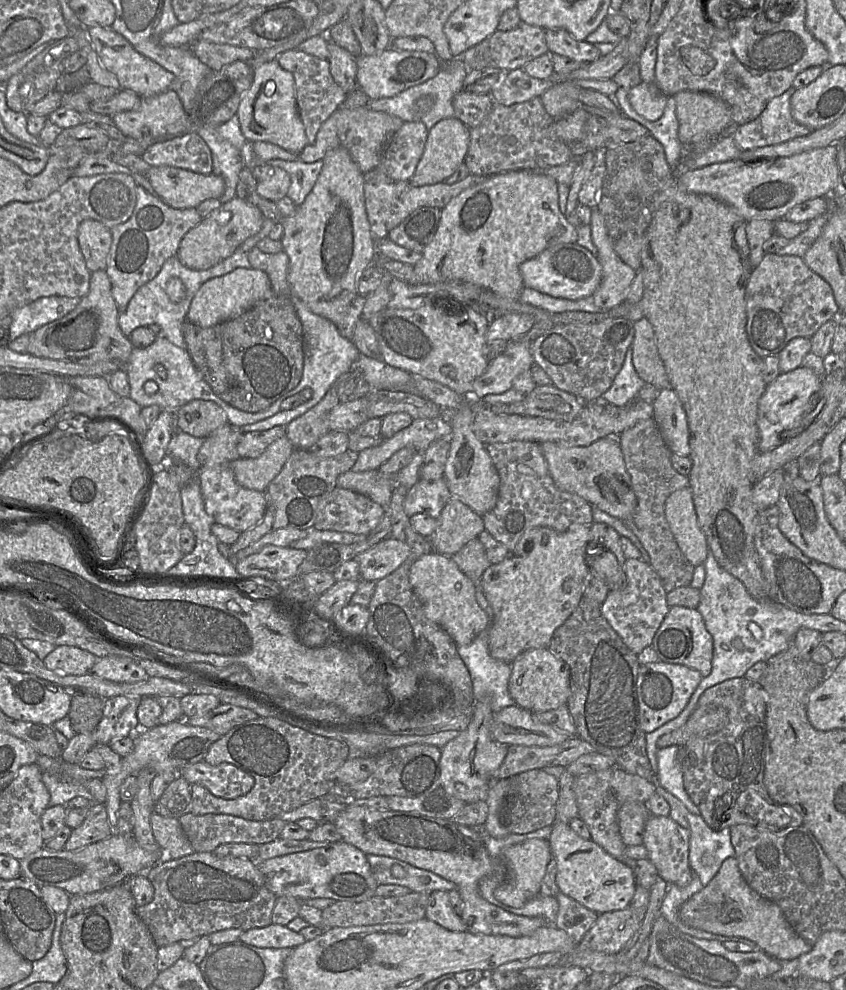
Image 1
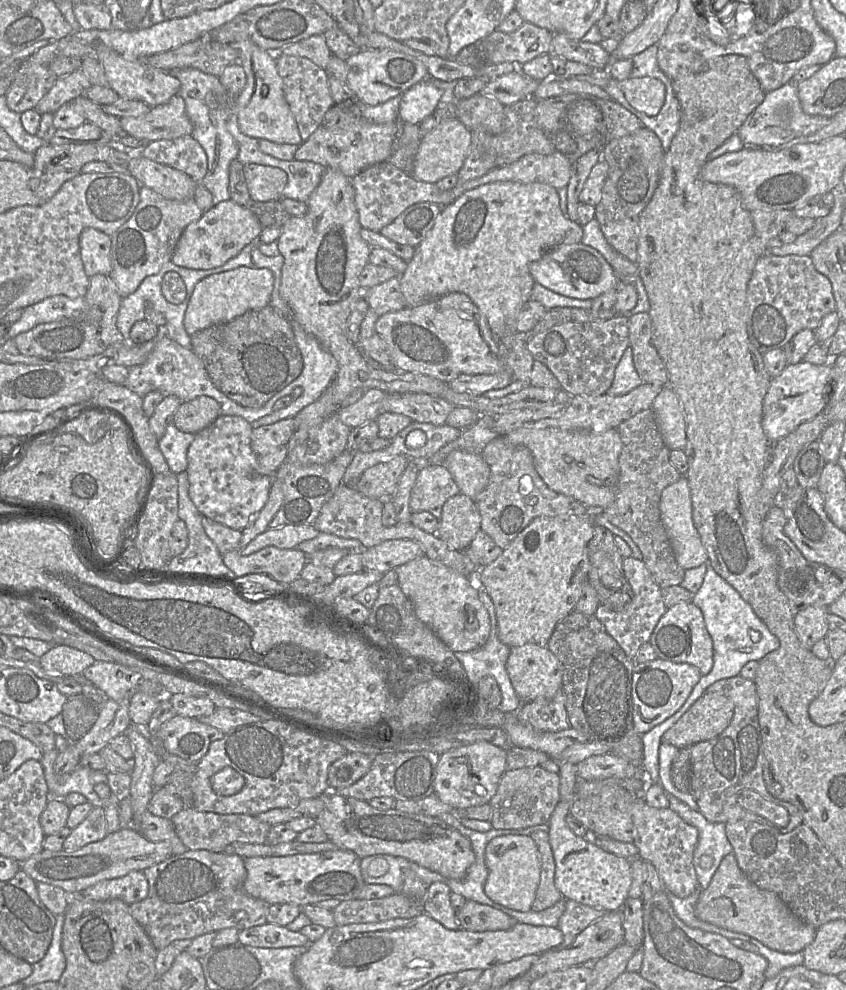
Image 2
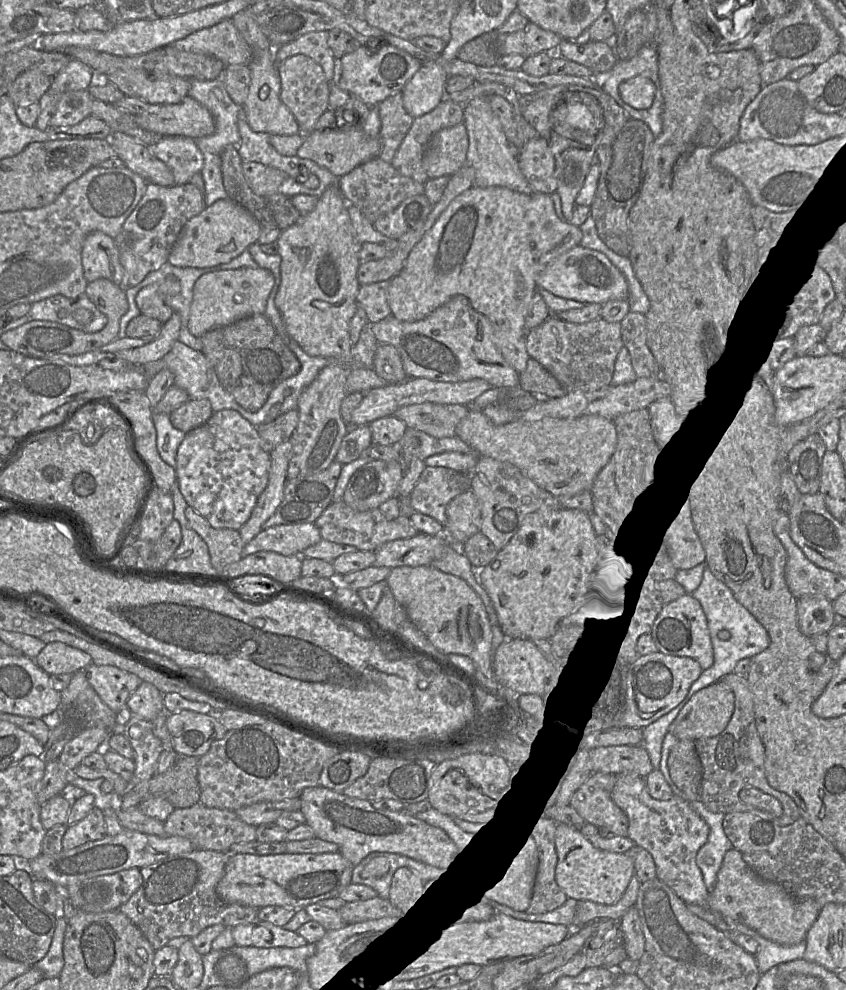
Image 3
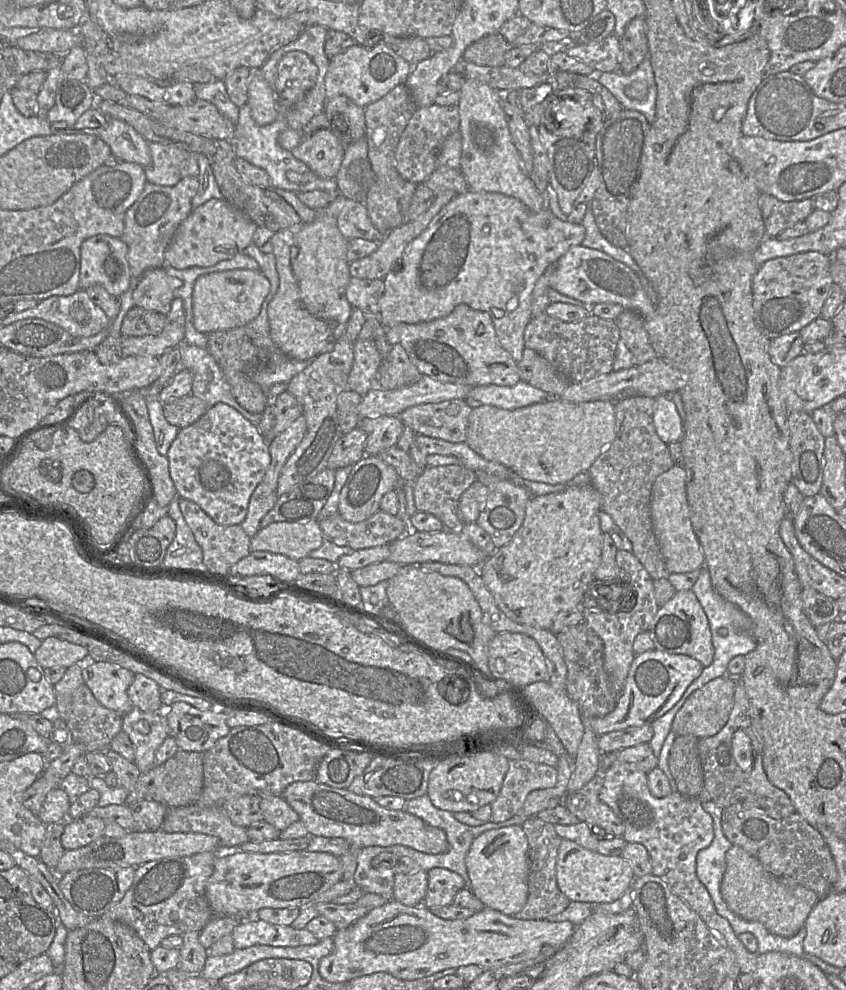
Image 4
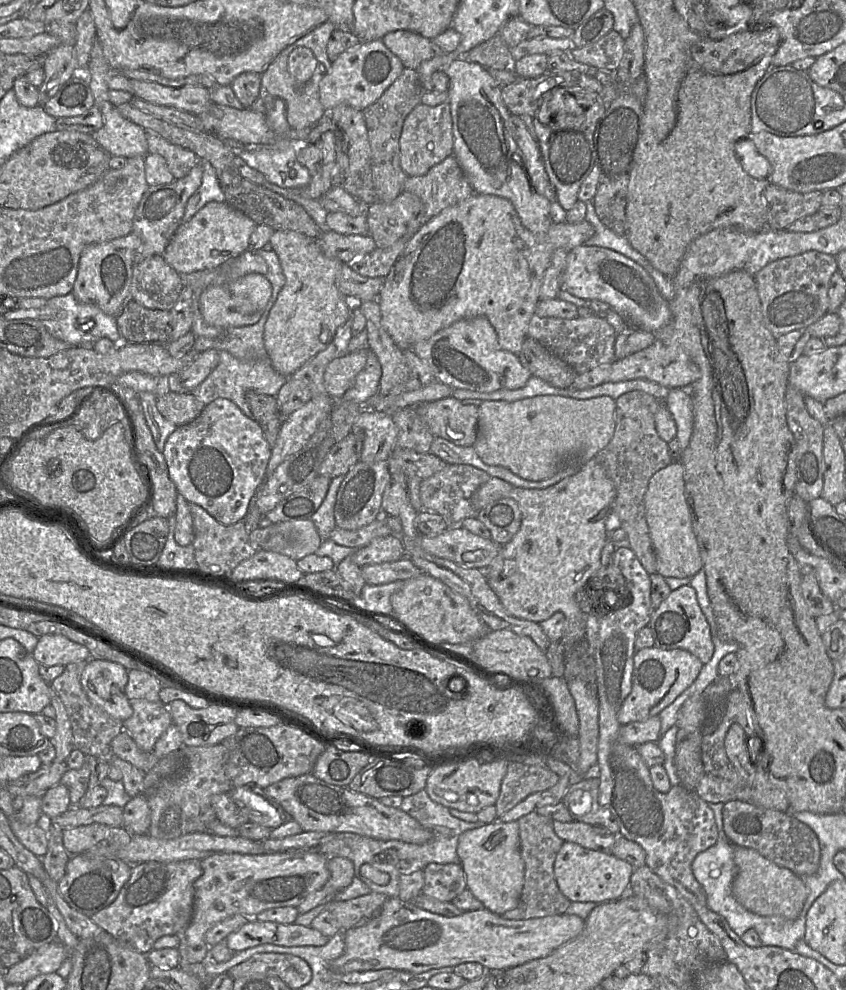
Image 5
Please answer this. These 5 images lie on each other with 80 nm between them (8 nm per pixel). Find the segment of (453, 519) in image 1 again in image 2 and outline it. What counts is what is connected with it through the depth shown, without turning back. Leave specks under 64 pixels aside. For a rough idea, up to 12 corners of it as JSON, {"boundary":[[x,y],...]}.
{"boundary":[[471,498],[445,502],[437,536],[466,550],[481,517]]}

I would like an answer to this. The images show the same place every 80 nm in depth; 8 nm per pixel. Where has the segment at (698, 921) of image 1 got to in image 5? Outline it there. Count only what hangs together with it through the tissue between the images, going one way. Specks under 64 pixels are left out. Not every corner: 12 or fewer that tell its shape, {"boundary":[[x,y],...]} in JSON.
{"boundary":[[735,846],[732,893],[760,916],[798,918],[800,877]]}

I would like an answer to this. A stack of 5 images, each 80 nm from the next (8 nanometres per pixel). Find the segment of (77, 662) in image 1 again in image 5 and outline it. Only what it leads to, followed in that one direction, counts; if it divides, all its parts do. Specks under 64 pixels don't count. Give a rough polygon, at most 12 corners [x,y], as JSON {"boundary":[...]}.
{"boundary":[[61,634],[39,637],[39,664],[66,666],[90,659],[84,645]]}

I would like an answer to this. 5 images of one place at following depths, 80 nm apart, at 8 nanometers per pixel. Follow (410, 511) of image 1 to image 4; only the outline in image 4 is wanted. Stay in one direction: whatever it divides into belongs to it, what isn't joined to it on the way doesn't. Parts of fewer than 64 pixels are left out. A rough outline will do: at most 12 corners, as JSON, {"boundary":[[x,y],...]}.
{"boundary":[[463,465],[427,466],[413,482],[416,509],[461,533],[459,499],[475,481]]}

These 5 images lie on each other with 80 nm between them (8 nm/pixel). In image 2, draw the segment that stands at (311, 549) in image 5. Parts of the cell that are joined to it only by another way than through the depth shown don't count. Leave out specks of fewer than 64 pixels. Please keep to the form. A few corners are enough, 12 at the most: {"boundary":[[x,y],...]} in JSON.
{"boundary":[[314,525],[268,528],[241,549],[249,556],[268,546],[296,549],[317,537]]}

